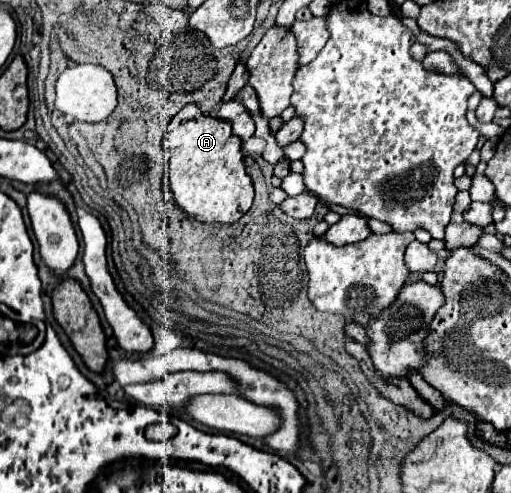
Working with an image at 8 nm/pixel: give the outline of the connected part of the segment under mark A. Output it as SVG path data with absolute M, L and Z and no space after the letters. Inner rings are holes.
M187 105L169 123L163 147L169 159L165 193L191 219L201 223L235 223L251 209L253 183L245 171L241 143L233 139L227 123L203 115L195 105Z

